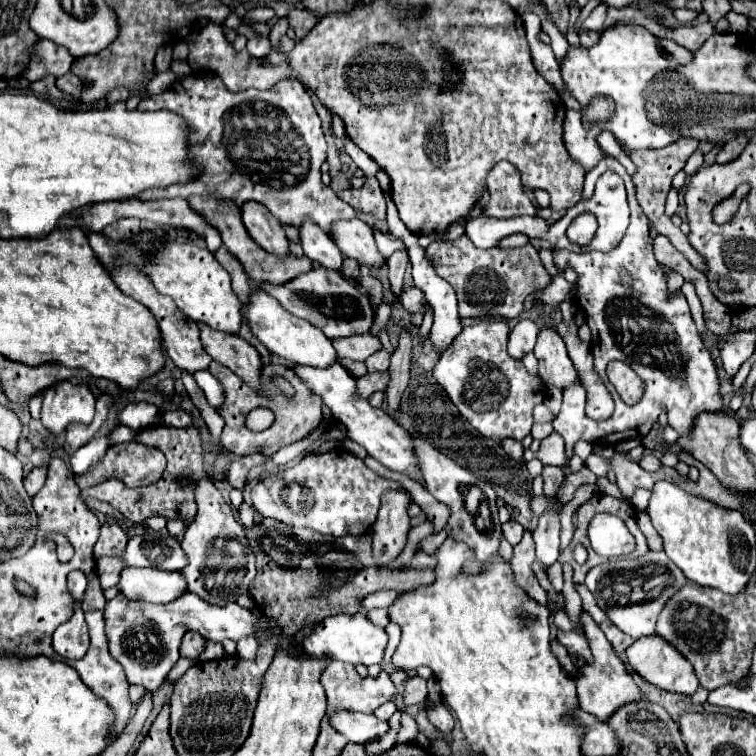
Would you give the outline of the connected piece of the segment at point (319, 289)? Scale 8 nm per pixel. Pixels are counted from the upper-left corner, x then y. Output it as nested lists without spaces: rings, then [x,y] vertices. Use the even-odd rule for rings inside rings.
[[[323,266],[309,270],[307,274],[301,274],[283,286],[265,284],[263,290],[273,298],[277,298],[279,304],[293,316],[309,320],[311,324],[321,328],[327,338],[347,338],[353,334],[369,334],[377,314],[375,306],[371,306],[369,296],[361,294],[339,272],[327,270]]]

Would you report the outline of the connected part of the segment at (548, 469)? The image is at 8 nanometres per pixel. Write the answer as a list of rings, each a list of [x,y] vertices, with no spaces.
[[[543,466],[543,494],[547,497],[556,497],[558,490],[565,480],[561,470],[554,466]]]

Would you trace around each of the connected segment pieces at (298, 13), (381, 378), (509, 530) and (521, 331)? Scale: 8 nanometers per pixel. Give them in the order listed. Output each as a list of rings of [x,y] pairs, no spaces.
[[[299,8],[289,10],[287,20],[289,20],[289,26],[295,30],[297,40],[305,38],[307,32],[311,30],[311,26],[317,24],[317,16],[315,16],[315,14],[311,14],[309,10],[299,10]]]
[[[389,372],[385,374],[365,374],[363,378],[357,380],[357,390],[359,390],[359,398],[369,398],[373,392],[377,390],[383,390],[387,388],[387,382],[389,382]]]
[[[509,520],[507,524],[503,524],[503,536],[507,538],[509,544],[519,544],[521,536],[523,536],[523,526],[517,520]]]
[[[519,320],[509,334],[509,356],[519,360],[527,352],[533,352],[537,334],[539,334],[539,326],[533,320]]]

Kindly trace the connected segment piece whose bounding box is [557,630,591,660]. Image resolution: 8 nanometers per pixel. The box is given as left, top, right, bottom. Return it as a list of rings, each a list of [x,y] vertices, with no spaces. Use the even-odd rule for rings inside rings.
[[[559,630],[559,632],[557,632],[557,640],[559,640],[571,654],[581,654],[585,660],[591,660],[591,652],[589,652],[587,640],[585,640],[581,634]]]

